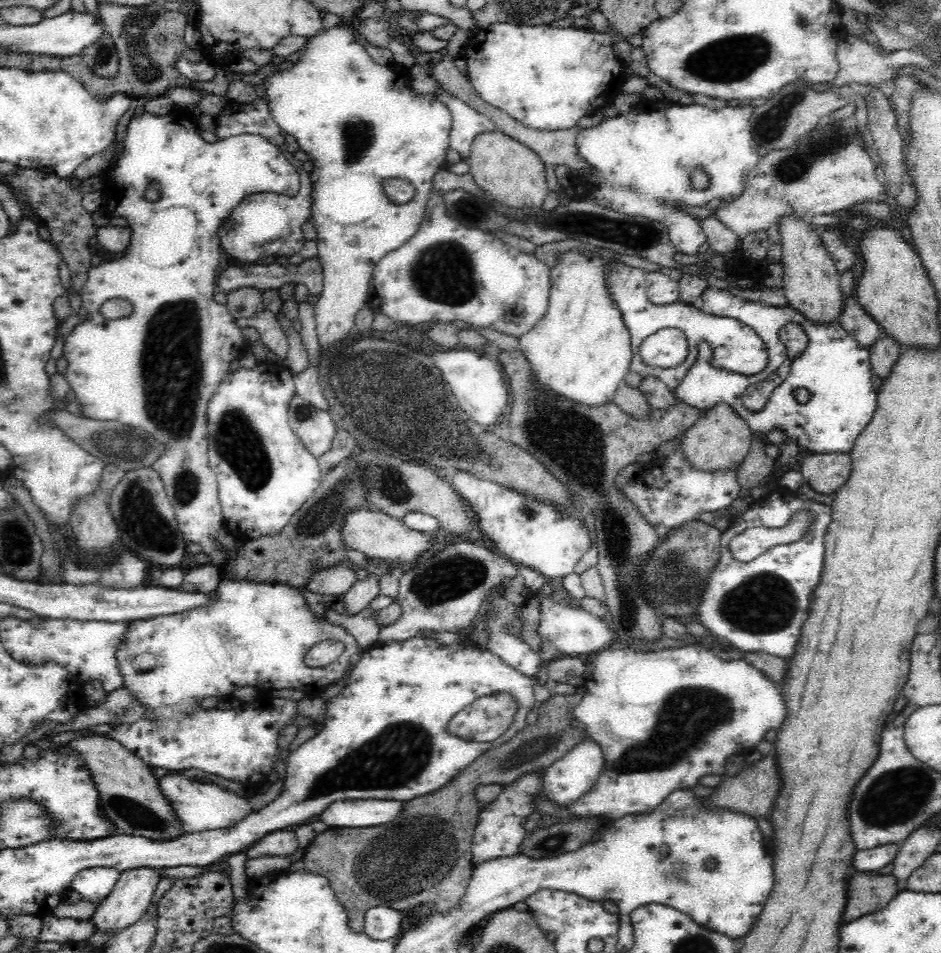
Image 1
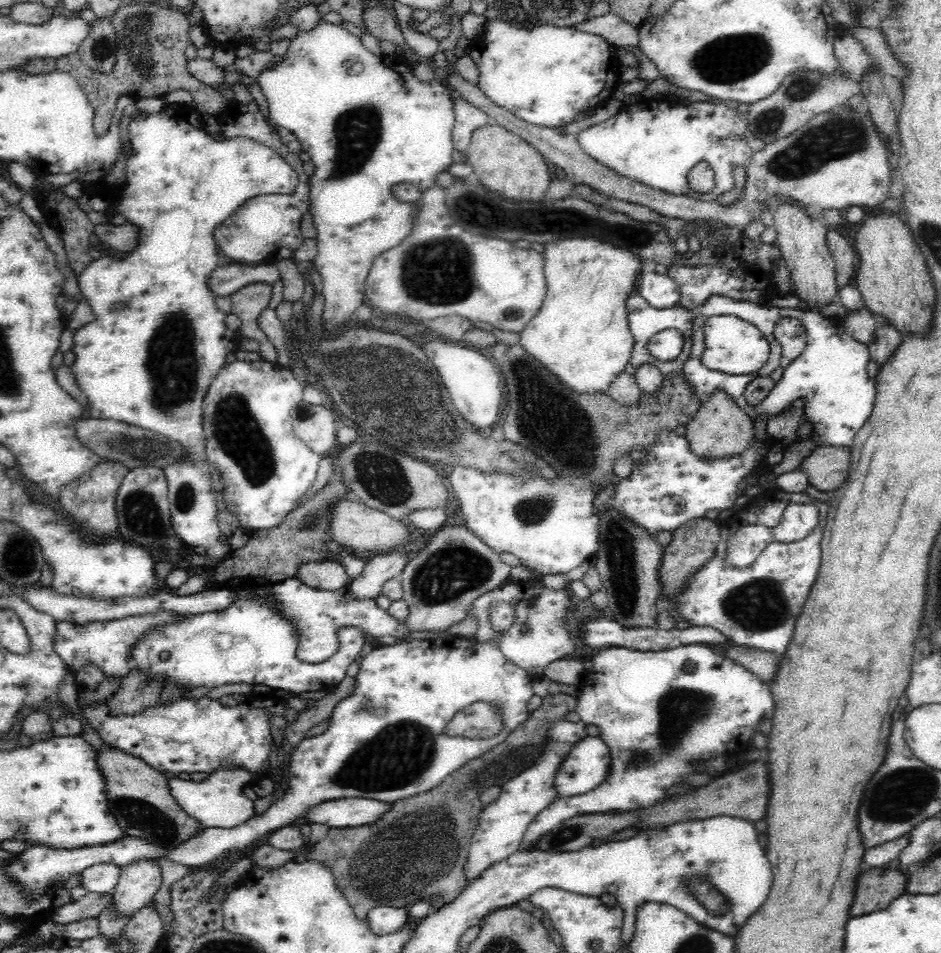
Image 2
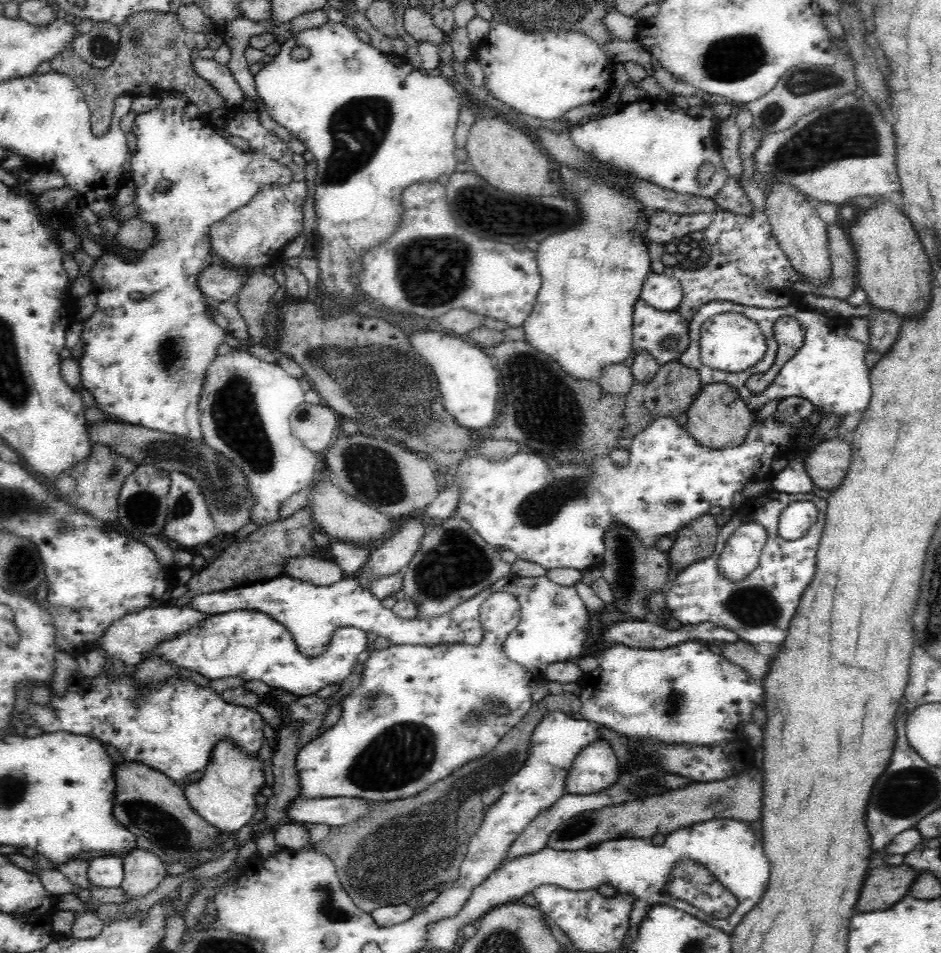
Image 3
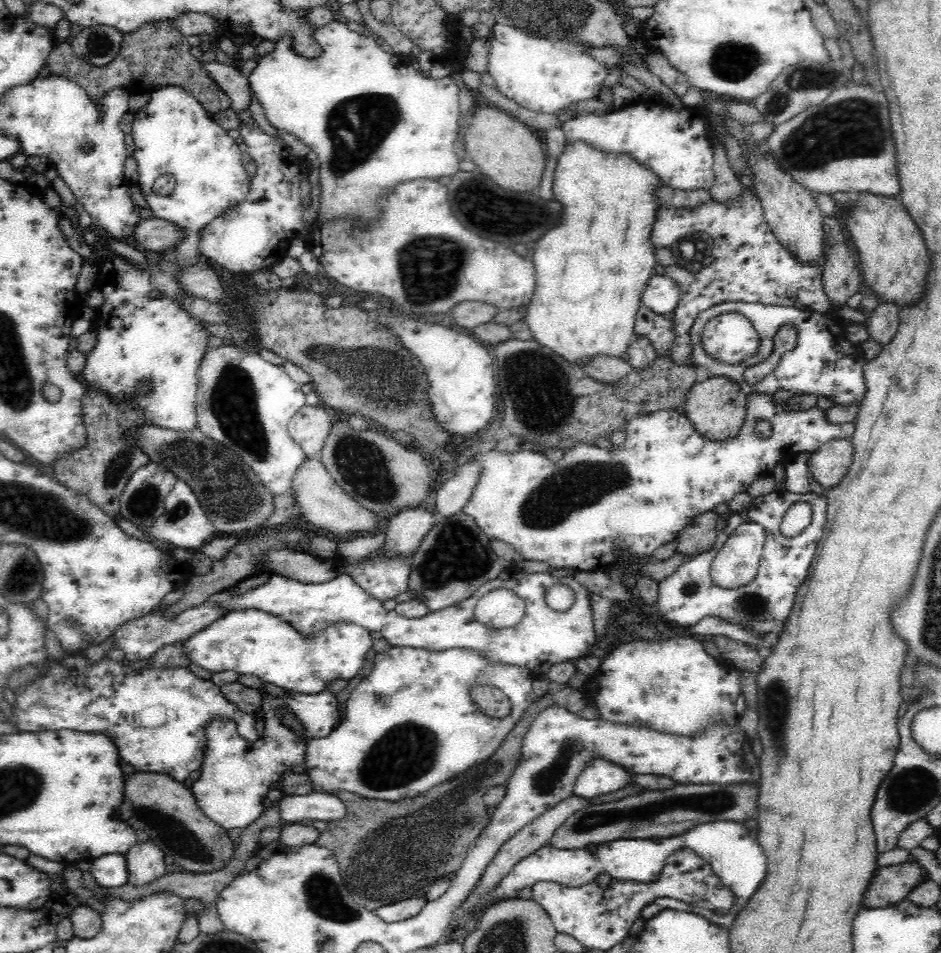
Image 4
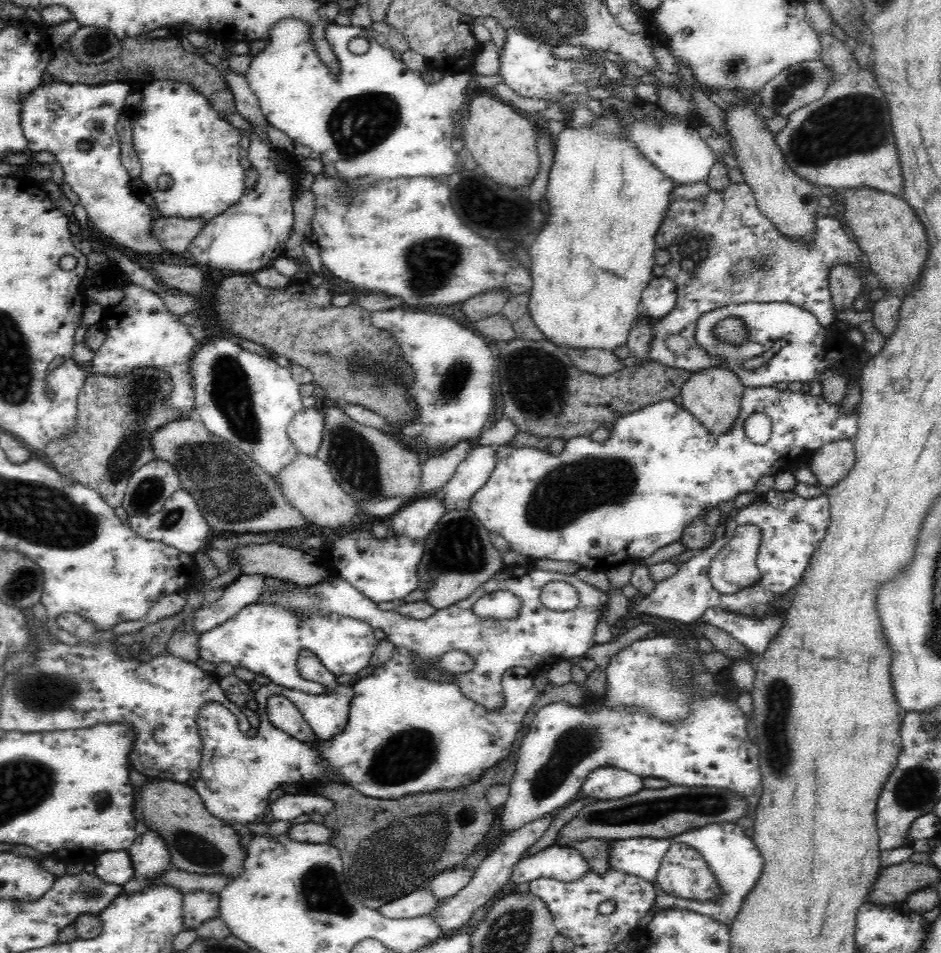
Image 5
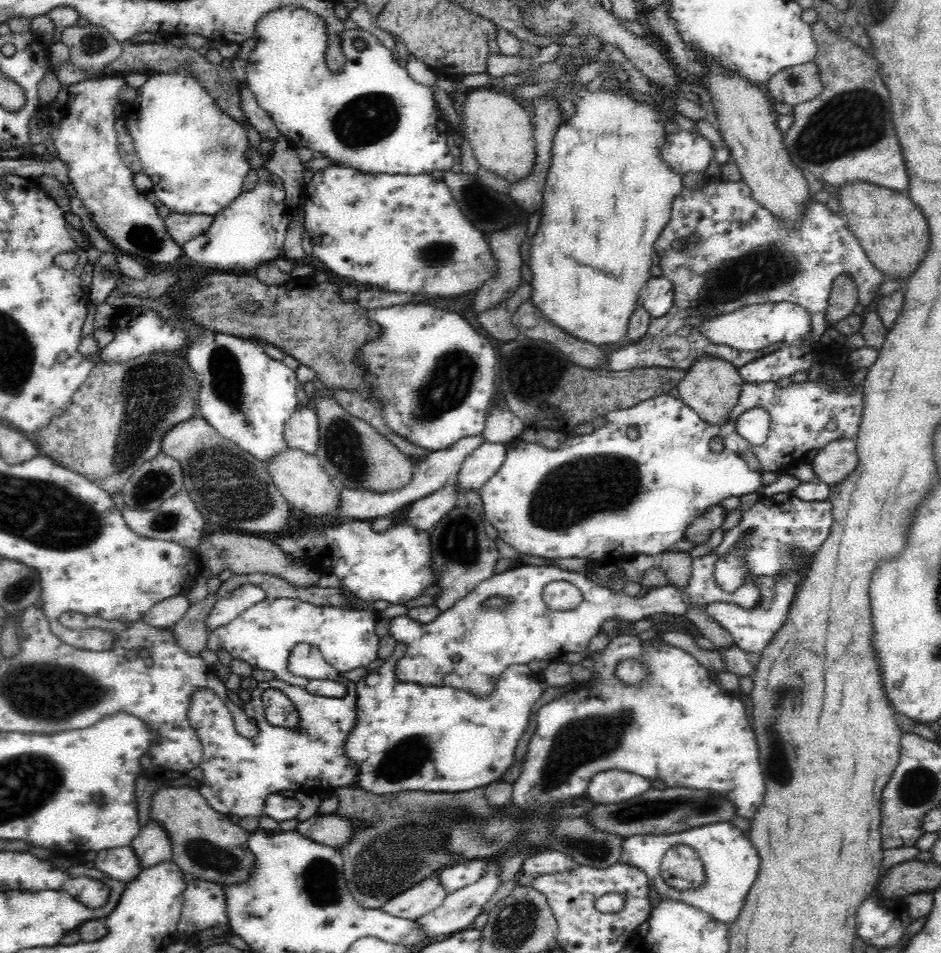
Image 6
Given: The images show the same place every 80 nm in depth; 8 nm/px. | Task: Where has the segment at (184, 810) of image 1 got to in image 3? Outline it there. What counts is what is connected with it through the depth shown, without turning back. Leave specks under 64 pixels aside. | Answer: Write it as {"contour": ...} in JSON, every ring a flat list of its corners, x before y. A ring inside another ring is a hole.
{"contour":[[220,741,213,750,212,762,205,768,204,775,196,783,180,782,180,789,192,811,204,817,208,824,218,830,235,832,246,827,256,812,254,796,261,794,260,789,264,786,264,774,260,768,262,764,258,758,246,758,242,749,234,747,234,743]]}

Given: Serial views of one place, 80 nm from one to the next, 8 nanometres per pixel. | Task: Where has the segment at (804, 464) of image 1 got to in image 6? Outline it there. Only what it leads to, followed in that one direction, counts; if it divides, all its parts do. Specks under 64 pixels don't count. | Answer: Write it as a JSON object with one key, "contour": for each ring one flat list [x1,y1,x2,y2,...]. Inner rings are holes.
{"contour":[[844,438,828,442,819,451,813,453,808,460,816,475,816,480,825,482,831,488,846,479,859,463,856,452,856,439]]}

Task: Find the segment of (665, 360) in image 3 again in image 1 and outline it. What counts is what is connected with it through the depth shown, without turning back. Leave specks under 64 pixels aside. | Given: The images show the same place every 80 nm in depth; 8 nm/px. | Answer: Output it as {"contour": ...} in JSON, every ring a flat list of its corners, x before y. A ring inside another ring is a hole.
{"contour":[[619,262,607,263,604,268,605,285,608,285,609,295,612,301,616,303,616,309,620,311,620,316,630,335,630,344,632,349,632,360,630,370,640,374,642,380,646,377,654,377,660,379,662,383,675,391,682,379,688,374,688,371,697,361,698,343,703,340,710,342,712,345,712,364,716,367,729,370,730,372,739,372,750,376,750,374,758,374,767,365,768,353,764,341,756,334,754,329,739,320,719,317,704,312,698,303,672,302,665,306,652,304,646,296,646,279,647,272,644,269,635,268,630,265,619,264],[665,328,677,328,681,330,689,342,689,351,686,360,676,368,660,369,650,368,644,365,640,359,639,346,645,338,652,334,656,334,659,330]]}

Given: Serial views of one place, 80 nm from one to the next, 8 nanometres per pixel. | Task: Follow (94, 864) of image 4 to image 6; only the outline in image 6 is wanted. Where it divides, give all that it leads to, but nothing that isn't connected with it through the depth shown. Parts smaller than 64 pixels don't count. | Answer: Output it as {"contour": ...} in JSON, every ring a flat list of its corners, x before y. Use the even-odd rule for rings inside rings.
{"contour":[[131,846,111,848,97,853,95,868,105,873,112,880,133,881,140,872,139,857]]}

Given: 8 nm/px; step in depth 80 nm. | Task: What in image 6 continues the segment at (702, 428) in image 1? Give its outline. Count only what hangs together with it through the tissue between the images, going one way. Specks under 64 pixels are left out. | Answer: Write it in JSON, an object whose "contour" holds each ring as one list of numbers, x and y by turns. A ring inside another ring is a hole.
{"contour":[[705,354,697,360,685,373,685,377,676,388,676,395,684,401,699,418,708,425,724,425,730,420,730,413,738,404,744,381,739,369,722,358,710,357]]}

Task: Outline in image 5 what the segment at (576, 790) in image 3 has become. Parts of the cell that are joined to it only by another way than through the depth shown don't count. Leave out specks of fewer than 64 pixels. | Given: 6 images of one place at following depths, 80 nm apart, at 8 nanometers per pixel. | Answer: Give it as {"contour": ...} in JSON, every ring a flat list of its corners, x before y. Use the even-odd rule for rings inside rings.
{"contour":[[613,767,596,768,584,780,580,791,599,801,624,798,643,790,643,777]]}

